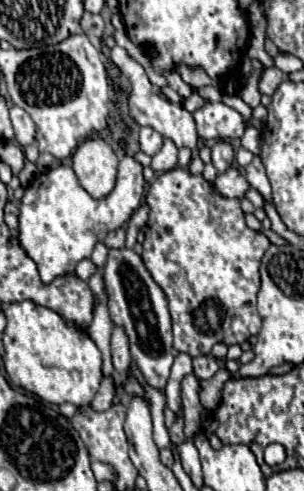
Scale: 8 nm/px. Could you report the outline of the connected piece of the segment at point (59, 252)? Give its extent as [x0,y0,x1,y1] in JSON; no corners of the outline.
[20,155,144,283]

